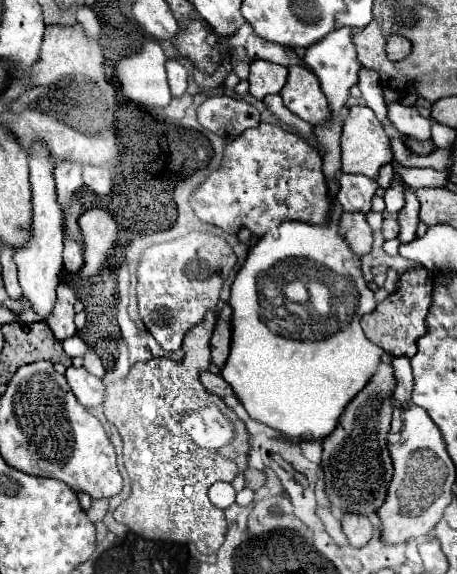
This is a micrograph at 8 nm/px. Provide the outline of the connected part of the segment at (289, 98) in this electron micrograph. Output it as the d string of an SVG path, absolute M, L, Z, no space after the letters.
M303 65L289 67L289 77L281 89L281 97L291 113L313 127L323 127L331 119L331 107L319 87L317 75Z

